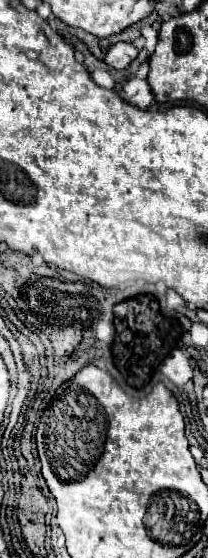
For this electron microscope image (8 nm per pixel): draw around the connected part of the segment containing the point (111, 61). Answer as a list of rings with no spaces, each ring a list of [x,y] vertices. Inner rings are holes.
[[[115,43],[107,55],[105,55],[105,65],[111,69],[125,69],[129,67],[129,63],[137,57],[137,49],[133,47],[133,43]]]

